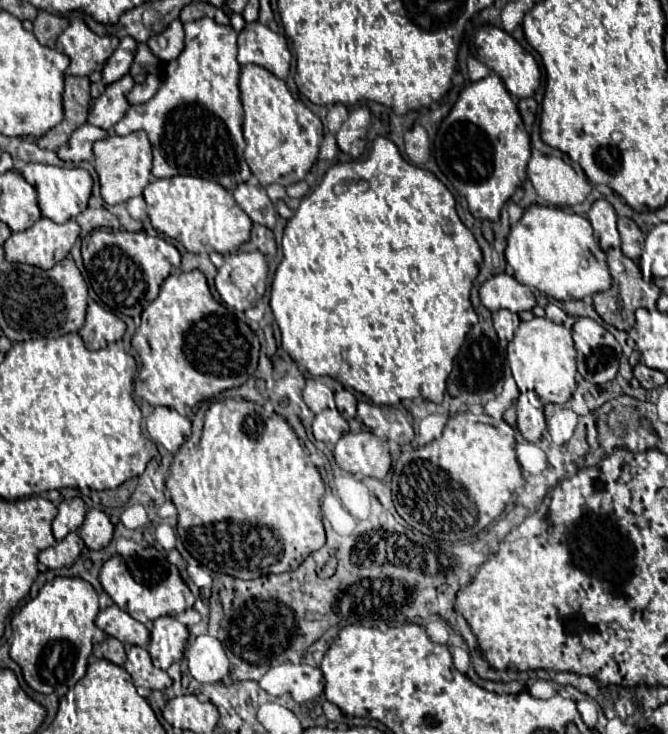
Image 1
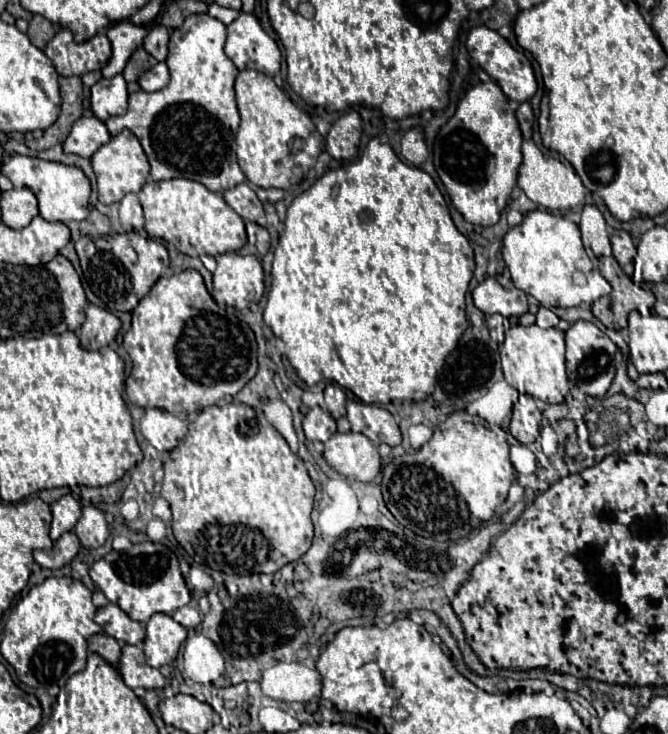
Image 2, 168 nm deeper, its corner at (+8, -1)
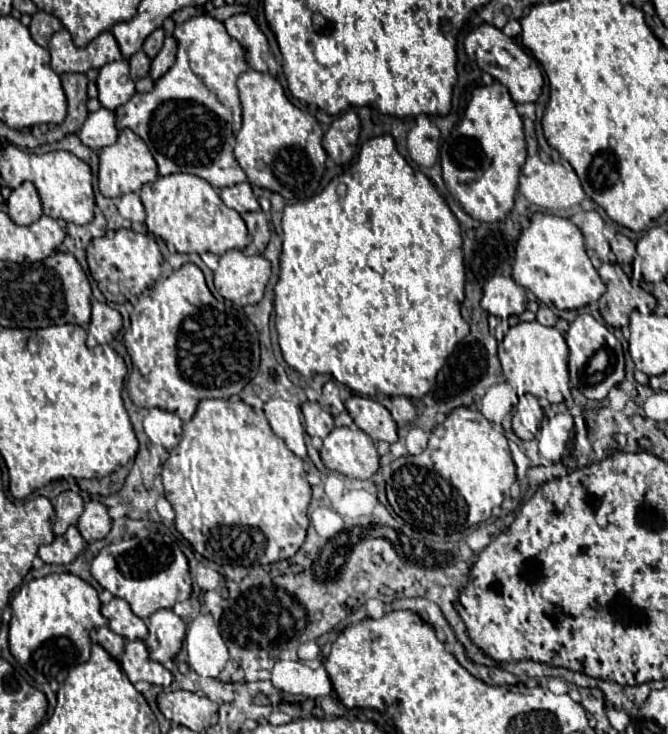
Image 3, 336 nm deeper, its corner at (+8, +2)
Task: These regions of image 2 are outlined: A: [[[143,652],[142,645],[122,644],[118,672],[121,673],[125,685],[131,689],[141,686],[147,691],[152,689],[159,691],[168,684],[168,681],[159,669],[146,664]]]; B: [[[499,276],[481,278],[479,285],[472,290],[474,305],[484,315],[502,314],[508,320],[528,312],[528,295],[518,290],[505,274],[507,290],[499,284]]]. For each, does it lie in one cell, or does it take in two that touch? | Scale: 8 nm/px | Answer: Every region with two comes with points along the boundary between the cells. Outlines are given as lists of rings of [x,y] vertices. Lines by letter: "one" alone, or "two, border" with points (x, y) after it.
A: one
B: one

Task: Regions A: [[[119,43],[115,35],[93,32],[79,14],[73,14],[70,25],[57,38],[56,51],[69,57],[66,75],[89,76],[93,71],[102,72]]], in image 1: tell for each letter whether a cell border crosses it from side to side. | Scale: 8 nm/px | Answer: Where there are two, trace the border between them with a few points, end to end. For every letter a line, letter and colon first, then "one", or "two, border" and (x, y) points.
A: one

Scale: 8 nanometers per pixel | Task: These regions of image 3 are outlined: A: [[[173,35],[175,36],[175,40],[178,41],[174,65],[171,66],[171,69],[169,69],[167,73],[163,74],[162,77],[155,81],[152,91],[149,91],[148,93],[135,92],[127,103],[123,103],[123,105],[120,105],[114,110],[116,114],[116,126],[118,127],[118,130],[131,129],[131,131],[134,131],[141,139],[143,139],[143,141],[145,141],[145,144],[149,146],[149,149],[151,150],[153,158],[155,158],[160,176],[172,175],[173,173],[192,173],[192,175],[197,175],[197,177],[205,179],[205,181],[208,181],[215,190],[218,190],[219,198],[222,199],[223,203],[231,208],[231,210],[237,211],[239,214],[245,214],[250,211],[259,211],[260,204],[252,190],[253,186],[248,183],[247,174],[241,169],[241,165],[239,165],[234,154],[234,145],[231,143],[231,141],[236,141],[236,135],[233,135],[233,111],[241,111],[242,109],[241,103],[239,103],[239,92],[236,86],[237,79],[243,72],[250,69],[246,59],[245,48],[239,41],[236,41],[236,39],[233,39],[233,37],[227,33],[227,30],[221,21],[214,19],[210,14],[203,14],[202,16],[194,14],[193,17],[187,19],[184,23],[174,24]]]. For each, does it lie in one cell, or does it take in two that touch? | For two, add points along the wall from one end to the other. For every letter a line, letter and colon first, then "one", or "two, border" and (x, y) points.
A: two, border (247, 182), (236, 182), (232, 185), (224, 186), (219, 191)

